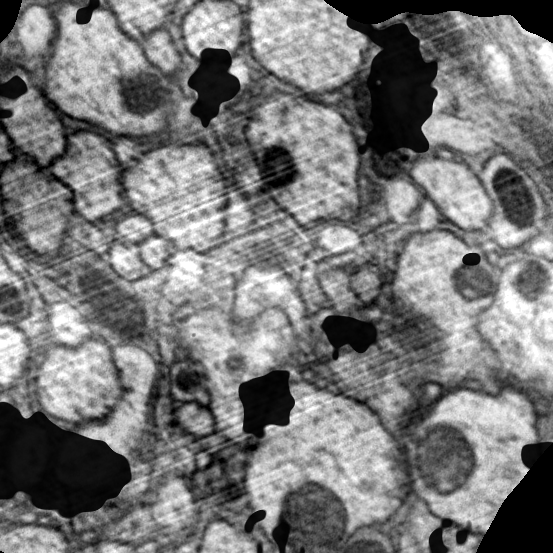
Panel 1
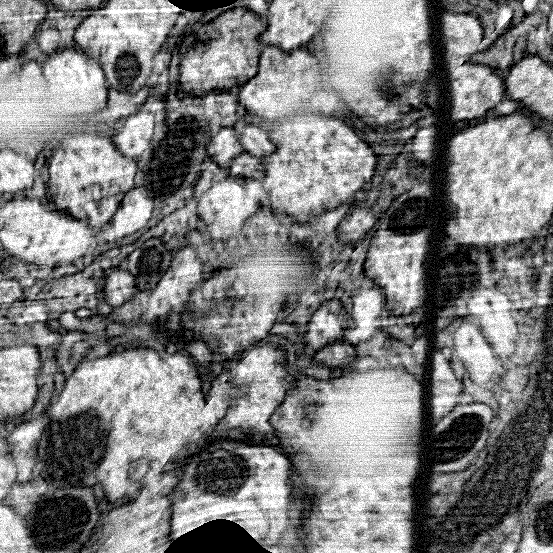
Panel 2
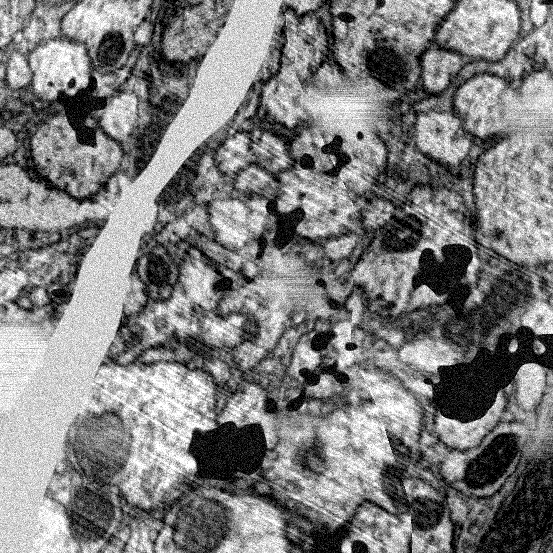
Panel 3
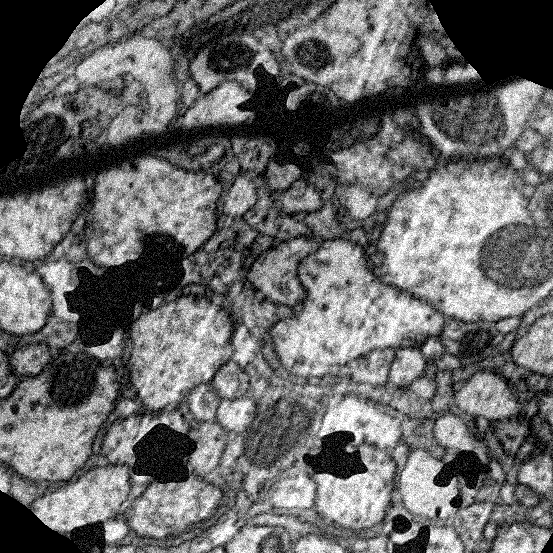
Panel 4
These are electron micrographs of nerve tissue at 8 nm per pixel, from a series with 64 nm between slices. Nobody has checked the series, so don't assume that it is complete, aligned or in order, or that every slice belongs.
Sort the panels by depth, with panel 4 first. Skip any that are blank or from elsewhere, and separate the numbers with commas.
4, 1, 3, 2

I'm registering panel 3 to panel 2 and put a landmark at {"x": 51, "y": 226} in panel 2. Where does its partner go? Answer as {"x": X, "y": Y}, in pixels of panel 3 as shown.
{"x": 30, "y": 193}

